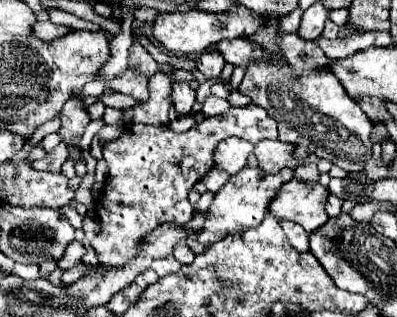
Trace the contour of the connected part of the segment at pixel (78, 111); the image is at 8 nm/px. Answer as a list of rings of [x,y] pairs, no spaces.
[[[69,98],[69,102],[61,110],[61,128],[59,128],[61,142],[65,142],[69,146],[75,136],[81,136],[85,132],[85,126],[89,122],[91,122],[91,118],[87,114],[83,100]]]

